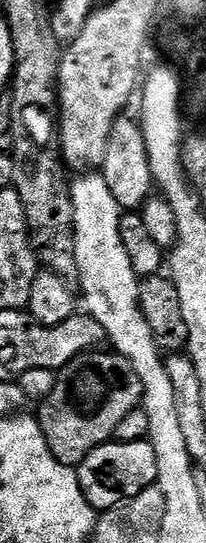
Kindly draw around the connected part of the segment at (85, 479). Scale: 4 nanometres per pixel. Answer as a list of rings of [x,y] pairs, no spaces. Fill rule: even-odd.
[[[147,439],[109,442],[98,446],[78,466],[80,488],[84,497],[97,510],[113,508],[123,500],[142,494],[142,490],[156,484],[158,462],[154,462],[154,446]]]

